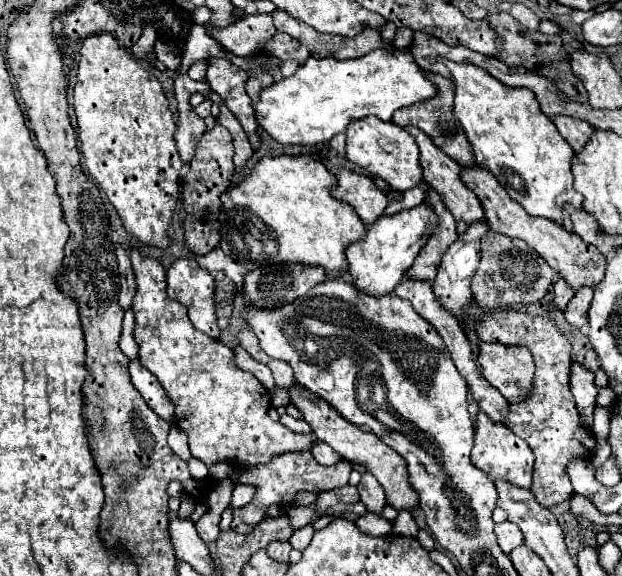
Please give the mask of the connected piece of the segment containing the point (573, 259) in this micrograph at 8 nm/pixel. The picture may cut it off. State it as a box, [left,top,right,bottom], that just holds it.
[461,165,605,287]

